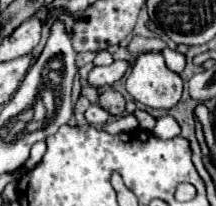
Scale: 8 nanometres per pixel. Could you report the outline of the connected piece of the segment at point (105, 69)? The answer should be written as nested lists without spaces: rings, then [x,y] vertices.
[[[115,60],[113,64],[109,66],[97,66],[89,72],[89,84],[97,86],[97,88],[103,88],[103,86],[111,86],[113,82],[121,80],[127,72],[127,68],[133,64],[131,62],[125,62],[125,60]]]

